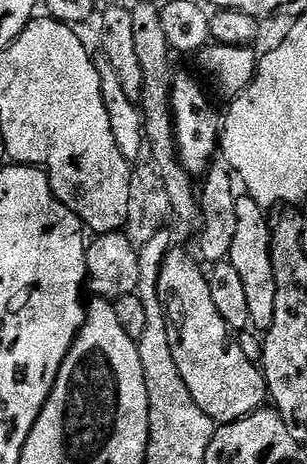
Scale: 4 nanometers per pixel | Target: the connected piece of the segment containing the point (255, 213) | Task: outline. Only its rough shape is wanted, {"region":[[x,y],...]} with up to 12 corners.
{"region":[[238,196],[228,261],[240,274],[250,323],[266,333],[276,314],[271,221]]}

